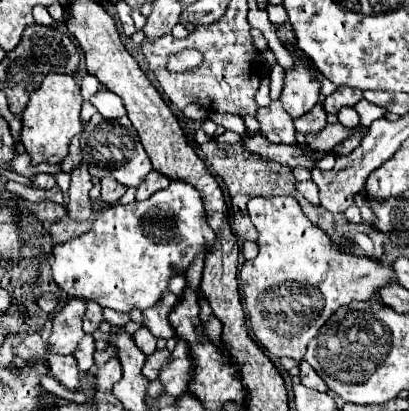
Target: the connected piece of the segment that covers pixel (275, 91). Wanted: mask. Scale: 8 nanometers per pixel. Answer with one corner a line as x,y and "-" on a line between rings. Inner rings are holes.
276,62
270,71
270,98
273,101
279,99
284,85
285,71

